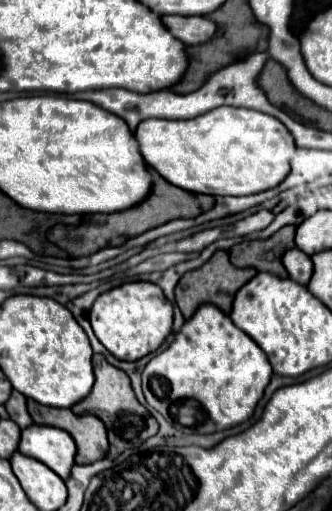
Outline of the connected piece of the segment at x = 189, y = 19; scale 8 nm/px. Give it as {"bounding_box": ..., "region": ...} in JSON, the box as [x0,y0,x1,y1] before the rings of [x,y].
{"bounding_box":[162,16,216,46],"region":[[[162,16],[162,22],[188,46],[204,44],[216,34],[216,24],[206,16]]]}

